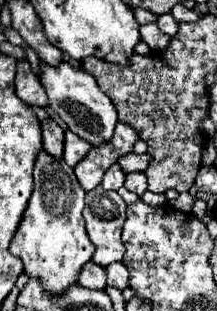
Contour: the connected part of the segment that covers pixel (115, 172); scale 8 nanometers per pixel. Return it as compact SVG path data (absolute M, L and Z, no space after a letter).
M113 164L113 166L105 172L101 186L103 186L103 190L119 190L123 184L125 184L125 172L121 170L119 164Z

